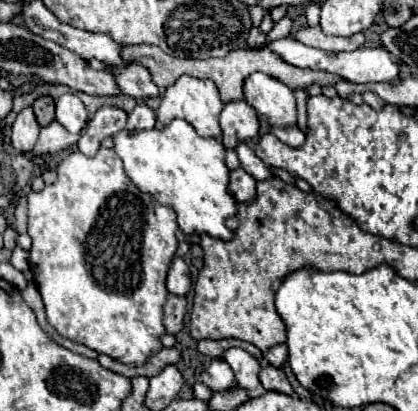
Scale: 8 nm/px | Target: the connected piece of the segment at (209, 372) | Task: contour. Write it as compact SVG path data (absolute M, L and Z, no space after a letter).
M212 360L212 364L210 364L208 368L204 368L204 372L202 372L200 378L202 378L202 382L204 382L208 388L212 388L214 392L236 386L234 374L232 374L230 366L228 366L224 360Z

